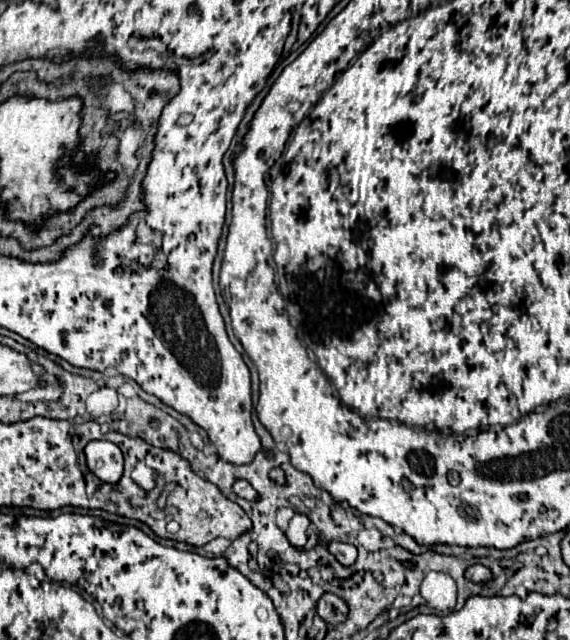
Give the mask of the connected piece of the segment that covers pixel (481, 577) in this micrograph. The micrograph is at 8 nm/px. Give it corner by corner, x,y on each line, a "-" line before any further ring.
474,564
466,570
465,577
474,583
483,584
492,578
492,572
482,564

